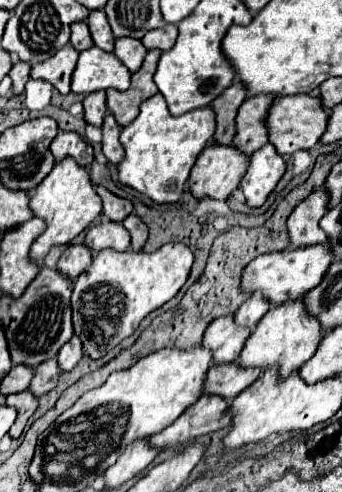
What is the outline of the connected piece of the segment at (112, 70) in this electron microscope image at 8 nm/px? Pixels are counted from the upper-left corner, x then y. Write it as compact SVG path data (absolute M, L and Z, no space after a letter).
M88 49L80 53L78 65L72 73L70 89L72 93L90 95L94 91L126 91L130 87L130 73L116 61L114 53L104 53L102 49Z

